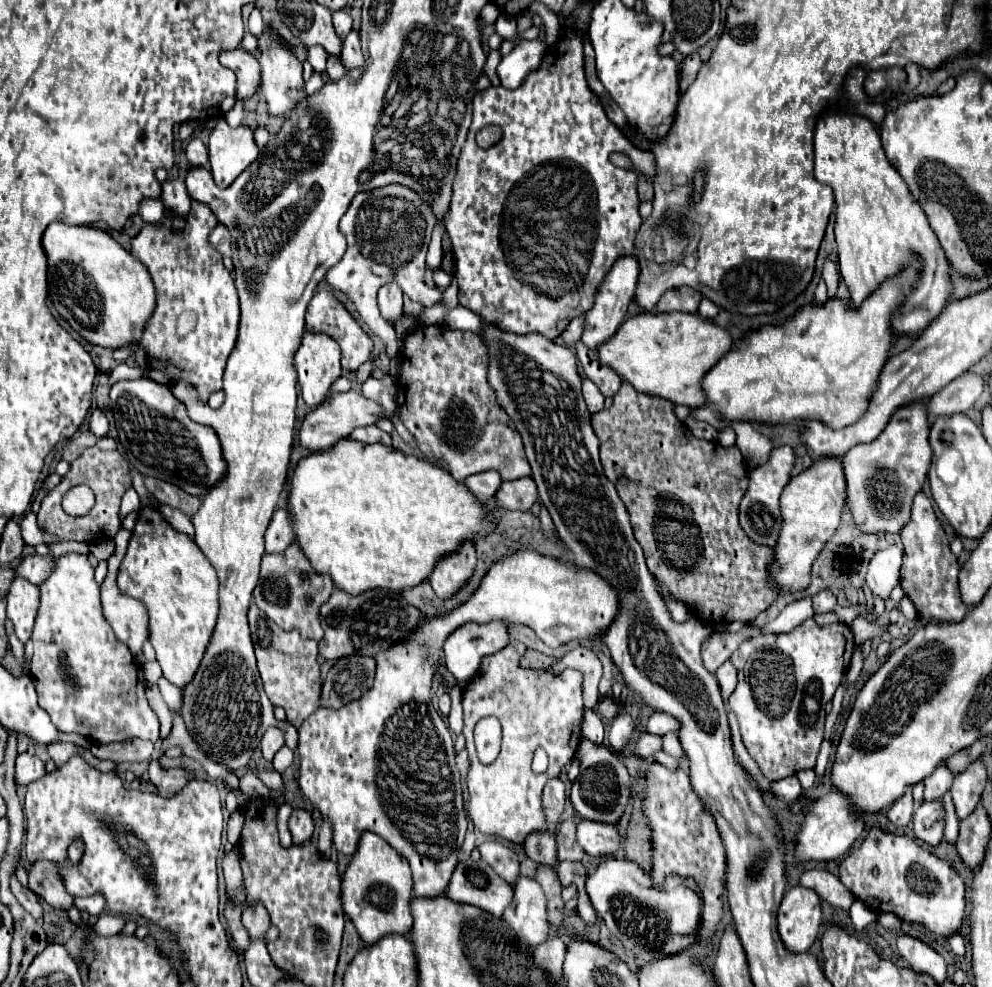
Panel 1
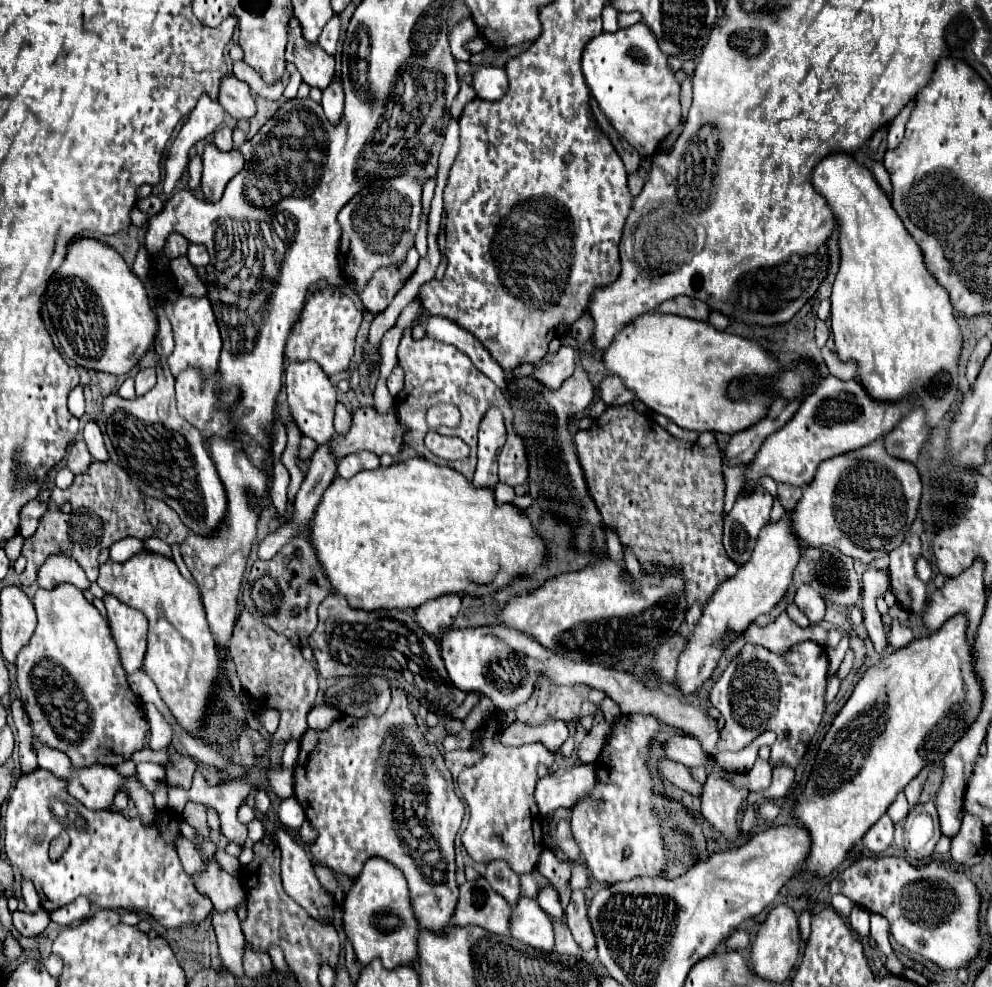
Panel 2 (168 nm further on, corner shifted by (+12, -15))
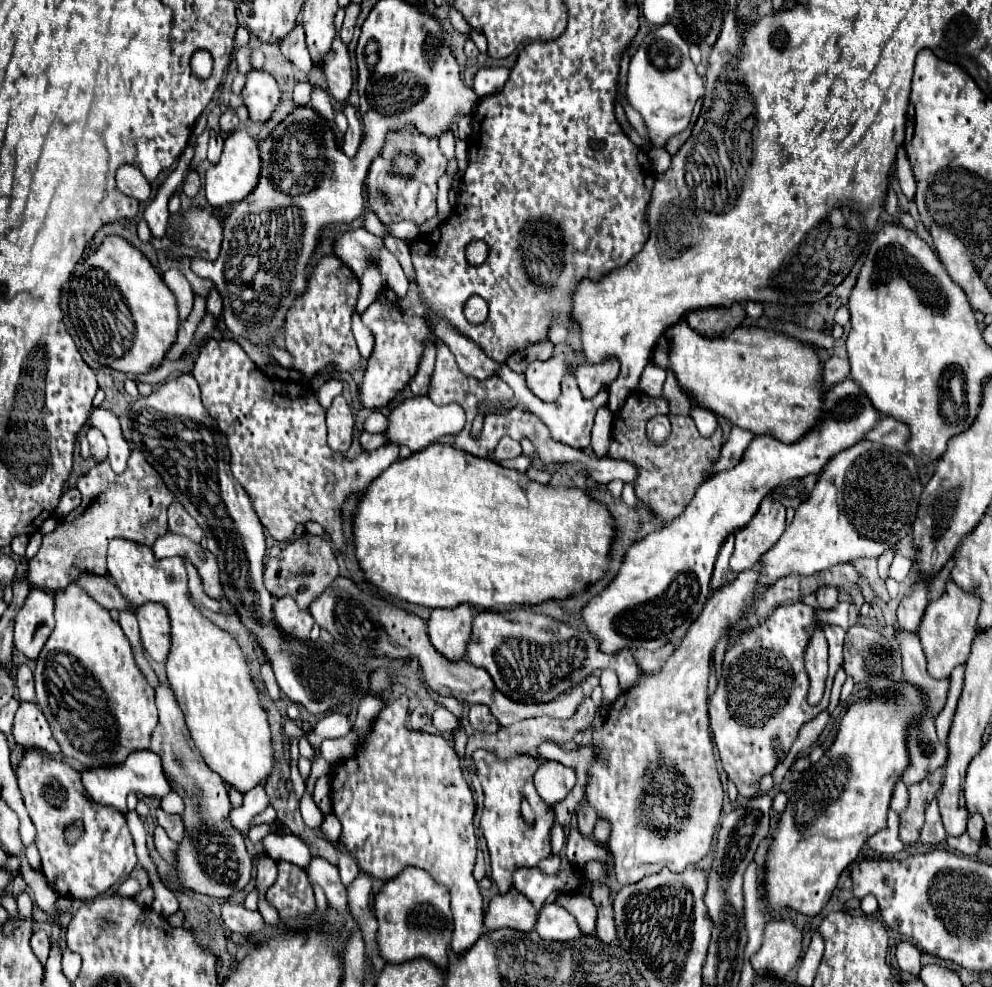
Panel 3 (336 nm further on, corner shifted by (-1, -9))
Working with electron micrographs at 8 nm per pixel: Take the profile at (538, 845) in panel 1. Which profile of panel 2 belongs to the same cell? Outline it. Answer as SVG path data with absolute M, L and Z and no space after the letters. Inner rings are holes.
M552 886L540 890L540 894L538 894L538 904L540 904L542 910L544 910L546 914L550 914L552 918L564 920L564 910L562 910L562 906L560 906L560 902L558 902L558 894L556 894L556 890L554 890Z

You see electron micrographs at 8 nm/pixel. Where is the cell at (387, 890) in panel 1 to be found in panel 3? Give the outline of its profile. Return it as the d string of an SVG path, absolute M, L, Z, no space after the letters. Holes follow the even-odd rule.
M405 866L401 874L387 880L375 894L373 914L377 918L377 946L385 962L399 964L413 958L427 958L435 966L447 966L447 948L451 944L451 910L445 886L439 886L427 872Z

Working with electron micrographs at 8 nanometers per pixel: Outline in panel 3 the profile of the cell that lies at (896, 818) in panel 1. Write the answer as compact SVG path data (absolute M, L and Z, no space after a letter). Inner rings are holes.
M889 810L887 828L879 830L877 834L873 834L873 836L867 840L867 844L869 844L875 852L879 852L879 854L883 854L883 856L887 856L887 854L897 854L897 852L903 850L903 842L899 840L899 816L897 816L893 810Z

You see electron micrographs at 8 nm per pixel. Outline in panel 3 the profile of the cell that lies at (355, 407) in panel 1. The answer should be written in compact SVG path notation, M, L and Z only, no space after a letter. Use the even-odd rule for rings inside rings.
M413 396L403 402L399 402L387 416L389 426L385 430L385 436L389 444L405 444L411 452L419 452L431 442L435 442L441 436L457 434L465 426L465 412L459 404L447 404L447 406L435 406L427 396Z

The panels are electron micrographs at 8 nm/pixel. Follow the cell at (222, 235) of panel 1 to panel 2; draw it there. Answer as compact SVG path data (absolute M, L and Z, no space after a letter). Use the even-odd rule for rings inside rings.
M190 244L186 256L188 256L188 260L190 260L192 266L206 266L208 260L210 260L208 252L206 252L206 248L202 244Z

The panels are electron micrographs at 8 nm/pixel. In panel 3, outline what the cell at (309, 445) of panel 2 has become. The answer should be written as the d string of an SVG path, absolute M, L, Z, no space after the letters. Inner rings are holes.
M211 340L193 362L191 374L201 388L201 400L207 412L215 418L219 430L227 438L231 452L231 472L241 482L245 492L251 496L255 512L261 524L277 542L287 542L293 538L295 524L305 524L309 520L319 522L333 538L339 550L343 550L343 530L341 530L341 508L343 500L351 492L363 492L371 480L375 480L387 466L399 460L399 446L385 444L371 452L361 452L357 460L349 462L341 453L332 451L327 445L325 410L317 402L315 394L297 382L283 382L265 376L245 354L235 340Z

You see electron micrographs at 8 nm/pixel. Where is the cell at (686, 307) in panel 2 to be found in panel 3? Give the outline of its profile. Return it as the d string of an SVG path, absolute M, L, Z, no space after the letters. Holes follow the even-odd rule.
M733 304L729 308L715 306L715 308L699 308L685 314L689 326L701 330L701 334L725 334L739 326L745 318L743 304Z

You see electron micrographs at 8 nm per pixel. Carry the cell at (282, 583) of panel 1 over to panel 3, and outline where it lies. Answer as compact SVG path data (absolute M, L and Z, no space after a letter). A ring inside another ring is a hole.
M311 534L287 542L281 554L269 558L269 562L265 564L265 586L271 592L271 596L279 600L289 594L295 598L297 606L305 612L309 612L311 602L319 598L335 582L337 576L339 576L339 566L331 546L321 536L311 536Z

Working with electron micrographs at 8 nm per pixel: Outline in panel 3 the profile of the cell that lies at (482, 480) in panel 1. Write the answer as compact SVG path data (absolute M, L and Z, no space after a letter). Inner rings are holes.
M503 436L495 448L495 460L509 460L517 458L521 454L521 444L515 442L511 436Z

